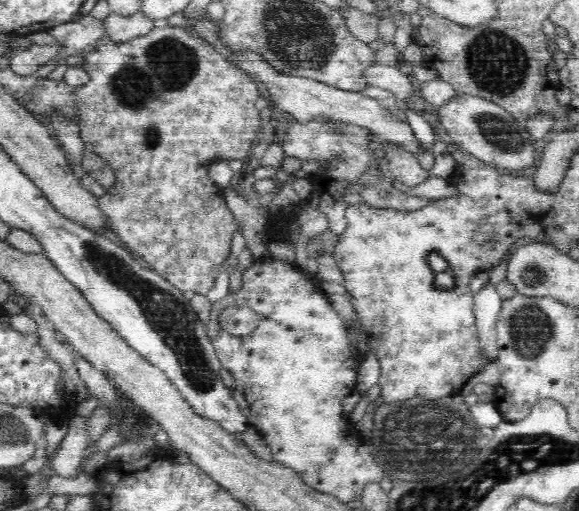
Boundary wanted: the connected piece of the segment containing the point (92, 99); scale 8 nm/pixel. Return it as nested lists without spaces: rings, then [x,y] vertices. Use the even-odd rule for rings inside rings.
[[[165,23],[157,24],[146,34],[136,36],[135,39],[125,40],[123,43],[107,43],[96,46],[89,52],[80,65],[90,77],[85,85],[77,88],[77,107],[82,117],[80,137],[84,143],[85,150],[89,150],[103,159],[114,171],[115,183],[107,189],[103,196],[96,199],[100,213],[103,213],[108,227],[112,229],[117,237],[126,244],[129,249],[139,254],[159,275],[162,275],[169,283],[178,287],[187,294],[196,293],[205,297],[219,275],[219,267],[231,253],[231,239],[237,231],[237,223],[234,211],[227,205],[224,198],[224,187],[211,183],[207,179],[207,165],[219,157],[223,160],[247,159],[256,142],[261,139],[266,131],[260,124],[260,111],[255,106],[256,99],[260,96],[255,80],[241,70],[228,59],[225,59],[209,42],[187,33],[185,28],[170,26]]]

